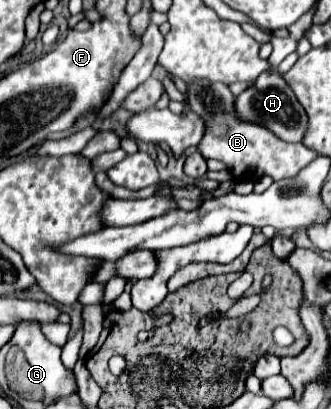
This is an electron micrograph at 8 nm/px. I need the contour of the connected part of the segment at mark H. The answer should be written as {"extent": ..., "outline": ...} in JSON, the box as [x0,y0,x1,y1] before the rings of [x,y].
{"extent":[236,71,308,141],"outline":[[[264,71],[256,79],[254,87],[250,87],[242,95],[238,95],[236,109],[238,109],[240,117],[272,129],[284,141],[302,141],[302,137],[306,133],[306,127],[308,127],[308,119],[306,119],[306,113],[304,113],[302,105],[298,103],[292,89],[288,89],[284,79],[280,79],[278,71],[272,71],[272,73]]]}

